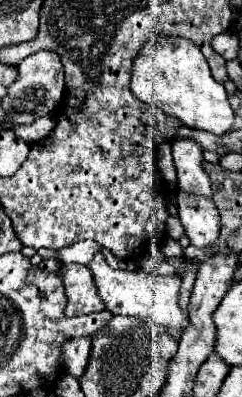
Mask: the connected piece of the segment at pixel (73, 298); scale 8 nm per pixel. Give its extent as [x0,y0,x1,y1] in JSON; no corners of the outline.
[62,265,104,317]

